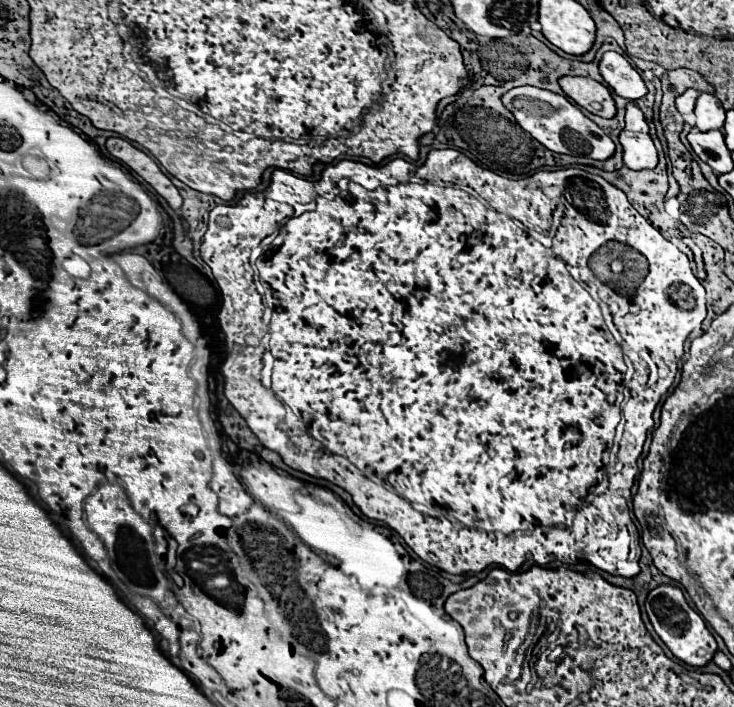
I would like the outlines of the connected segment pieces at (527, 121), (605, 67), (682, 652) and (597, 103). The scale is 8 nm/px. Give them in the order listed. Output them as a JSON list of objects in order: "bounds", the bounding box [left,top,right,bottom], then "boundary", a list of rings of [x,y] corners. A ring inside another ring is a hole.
[{"bounds":[503,87,615,161],"boundary":[[[517,87],[511,89],[503,95],[503,105],[515,115],[517,123],[541,145],[545,145],[553,153],[563,153],[563,155],[585,155],[597,161],[605,161],[613,157],[615,153],[615,143],[611,137],[603,133],[601,127],[597,127],[579,107],[575,107],[567,97],[537,89],[537,87]]]},{"bounds":[599,51,647,101],"boundary":[[[607,51],[599,63],[599,71],[607,85],[623,99],[637,101],[647,95],[647,87],[639,75],[639,71],[629,63],[627,57]]]},{"bounds":[645,585,717,667],"boundary":[[[659,585],[655,587],[645,601],[645,611],[649,615],[649,621],[655,629],[655,633],[661,637],[661,641],[669,647],[669,651],[683,663],[691,667],[705,667],[713,655],[717,653],[715,637],[709,633],[705,621],[699,617],[699,613],[687,605],[685,595],[681,589],[673,585]]]},{"bounds":[559,77,617,119],"boundary":[[[561,77],[559,85],[563,93],[575,101],[579,107],[587,109],[593,115],[611,119],[617,113],[611,91],[591,77]]]}]

